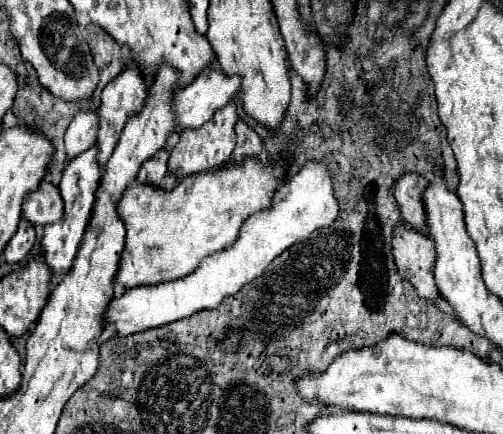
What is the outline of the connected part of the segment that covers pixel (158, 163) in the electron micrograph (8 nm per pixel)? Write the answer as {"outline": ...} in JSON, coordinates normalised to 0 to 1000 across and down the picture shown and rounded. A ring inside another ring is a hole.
{"outline":[[[320,343],[312,348],[312,357],[304,357],[300,366],[292,366],[276,399],[272,399],[272,417],[276,422],[292,422],[292,426],[316,426],[328,408],[332,408],[332,366],[336,366],[336,348]]]}

